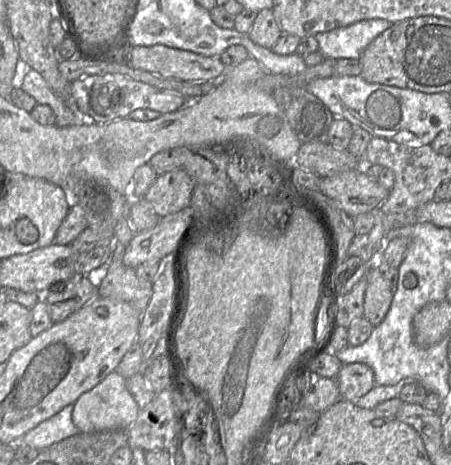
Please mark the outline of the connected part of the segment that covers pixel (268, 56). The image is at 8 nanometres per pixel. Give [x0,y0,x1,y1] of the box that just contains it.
[241,39,307,75]

